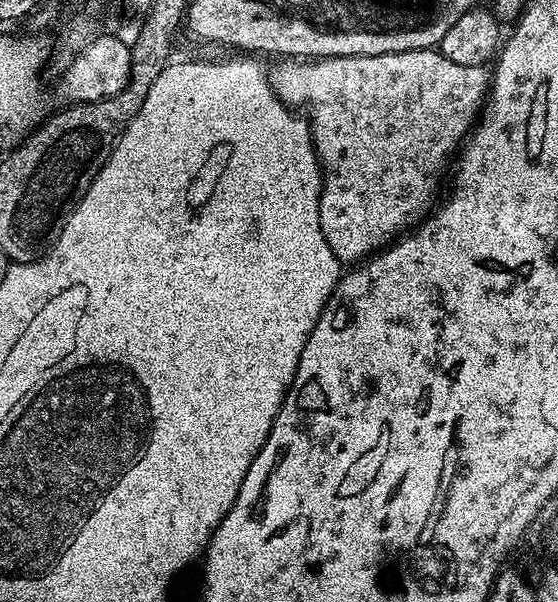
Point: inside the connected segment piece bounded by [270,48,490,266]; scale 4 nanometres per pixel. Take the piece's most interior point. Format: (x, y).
(384, 127)

